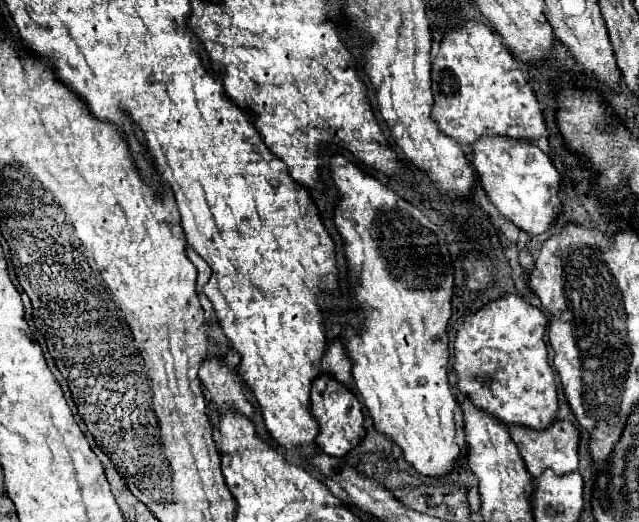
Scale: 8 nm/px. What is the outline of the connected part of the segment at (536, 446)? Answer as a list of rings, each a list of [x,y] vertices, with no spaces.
[[[555,421],[553,427],[547,431],[535,431],[535,429],[511,425],[509,433],[513,435],[513,441],[517,443],[517,447],[521,451],[525,467],[533,477],[539,477],[545,469],[553,469],[557,475],[569,475],[569,473],[577,471],[581,435],[579,435],[579,429],[575,429],[569,421]]]

